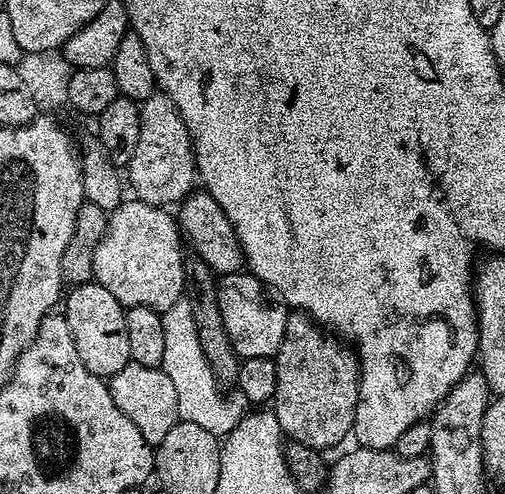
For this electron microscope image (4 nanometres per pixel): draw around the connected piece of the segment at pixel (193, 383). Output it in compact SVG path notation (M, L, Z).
M180 299L173 303L173 307L162 310L161 316L165 327L165 355L161 367L177 390L177 411L180 418L189 423L197 423L197 427L205 427L205 431L215 437L226 437L235 430L245 413L244 410L239 410L238 400L235 402L233 398L223 394L226 392L213 375L205 359L205 351L201 351L201 339L197 339L197 327L193 323L193 303L190 299Z

